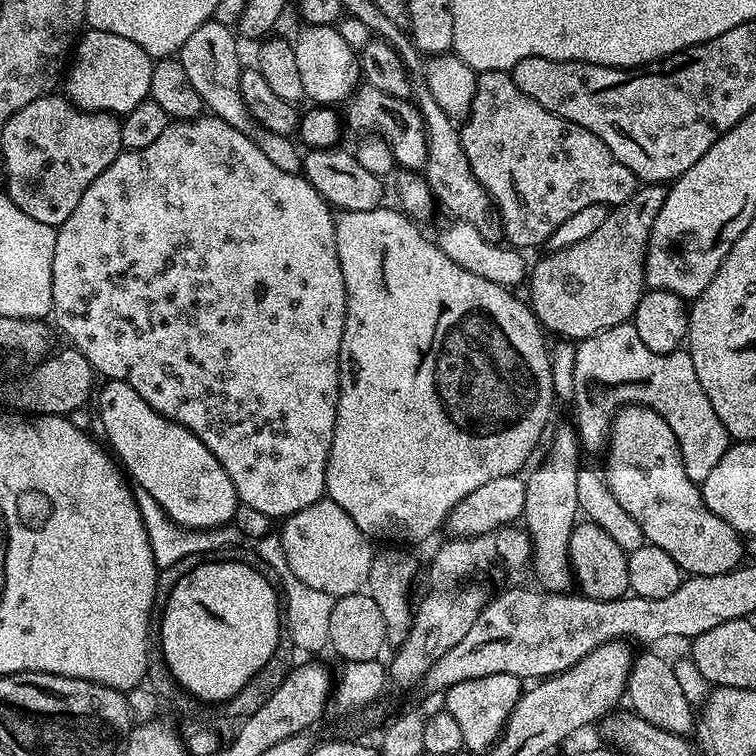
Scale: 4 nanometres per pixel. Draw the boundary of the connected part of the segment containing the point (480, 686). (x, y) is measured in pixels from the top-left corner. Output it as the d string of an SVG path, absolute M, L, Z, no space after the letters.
M486 674L486 678L470 678L466 682L450 686L443 693L442 708L458 722L464 748L484 754L500 739L521 693L522 681L514 674Z

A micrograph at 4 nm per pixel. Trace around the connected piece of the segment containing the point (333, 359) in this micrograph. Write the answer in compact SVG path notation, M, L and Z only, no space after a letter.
M201 114L195 116L193 120L171 121L166 126L166 130L162 130L162 135L151 146L133 152L121 151L120 156L114 158L114 162L110 162L110 166L102 174L98 174L98 178L94 178L94 182L90 182L86 194L82 194L82 202L78 202L78 206L74 206L74 214L70 214L70 218L66 218L66 222L56 228L50 316L51 319L56 319L57 325L55 324L55 327L57 329L60 327L68 335L67 343L71 347L77 348L91 362L93 369L99 375L101 372L101 377L121 380L134 386L134 390L138 390L138 395L146 402L150 402L150 406L155 412L186 426L186 430L195 434L202 442L202 446L206 446L206 450L210 450L210 454L214 454L214 458L218 458L218 462L222 462L222 470L226 470L226 474L230 474L230 482L234 482L236 498L240 504L254 507L259 513L271 518L277 518L277 516L287 518L298 514L300 510L304 510L308 506L313 506L319 500L325 499L326 462L330 454L330 442L334 438L334 422L336 421L338 394L340 393L340 347L342 346L342 330L346 322L346 286L342 278L342 266L338 262L334 212L318 194L318 190L314 190L314 186L310 186L310 182L305 180L303 175L278 170L278 166L274 166L274 162L270 162L270 158L266 158L266 154L262 154L262 150L258 150L255 142L246 134L234 130L234 126L222 122L211 114Z

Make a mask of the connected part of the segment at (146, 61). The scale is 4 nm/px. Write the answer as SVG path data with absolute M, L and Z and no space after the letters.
M97 28L85 31L77 39L66 68L67 99L84 112L110 112L117 118L123 118L127 112L134 110L134 106L138 106L138 102L149 99L153 63L153 57L148 56L146 50L142 50L142 46L130 42L130 38L121 38L119 34L110 34Z

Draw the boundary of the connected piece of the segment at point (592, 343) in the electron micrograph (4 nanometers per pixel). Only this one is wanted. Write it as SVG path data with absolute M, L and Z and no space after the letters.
M635 323L619 324L602 334L579 341L575 345L574 358L574 427L585 449L596 452L605 447L612 418L621 408L641 404L652 408L674 430L674 438L680 447L684 469L698 485L722 462L722 454L730 447L730 437L722 418L714 414L698 374L694 374L694 362L686 350L654 354L646 350L642 338L638 338Z

